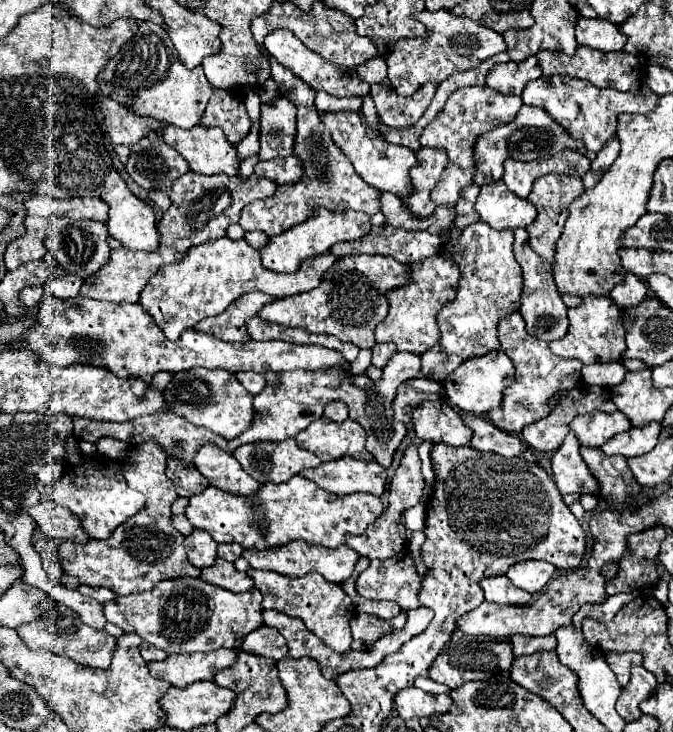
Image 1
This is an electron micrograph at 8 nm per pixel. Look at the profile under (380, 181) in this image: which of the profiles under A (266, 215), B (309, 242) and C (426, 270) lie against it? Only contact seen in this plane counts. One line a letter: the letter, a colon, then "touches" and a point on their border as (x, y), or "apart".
A: touches (347, 157)
B: apart
C: apart

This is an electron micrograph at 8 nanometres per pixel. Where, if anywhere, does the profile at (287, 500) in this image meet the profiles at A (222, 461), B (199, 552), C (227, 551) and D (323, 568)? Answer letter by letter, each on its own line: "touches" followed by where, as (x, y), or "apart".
A: touches (234, 493)
B: touches (207, 532)
C: touches (231, 542)
D: touches (292, 541)

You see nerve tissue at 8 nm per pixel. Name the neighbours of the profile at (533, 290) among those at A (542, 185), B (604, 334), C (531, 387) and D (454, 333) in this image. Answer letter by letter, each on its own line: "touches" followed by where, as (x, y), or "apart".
A: touches (536, 251)
B: touches (567, 328)
C: touches (527, 330)
D: touches (519, 267)

